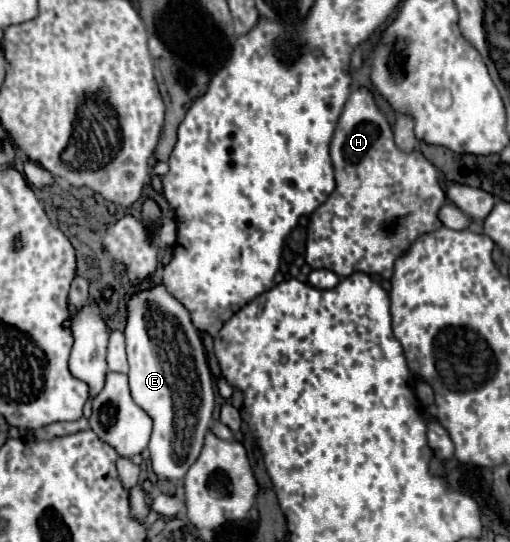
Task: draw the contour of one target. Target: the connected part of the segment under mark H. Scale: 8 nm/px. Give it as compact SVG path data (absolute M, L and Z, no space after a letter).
M358 88L350 94L330 144L330 158L334 164L336 188L328 200L312 212L308 224L306 242L306 262L312 268L326 268L346 278L354 272L382 274L382 278L392 276L394 260L422 234L438 230L442 224L438 220L438 208L444 204L446 196L438 184L436 168L422 156L420 150L404 154L396 148L392 130L384 114L374 104L368 88Z

